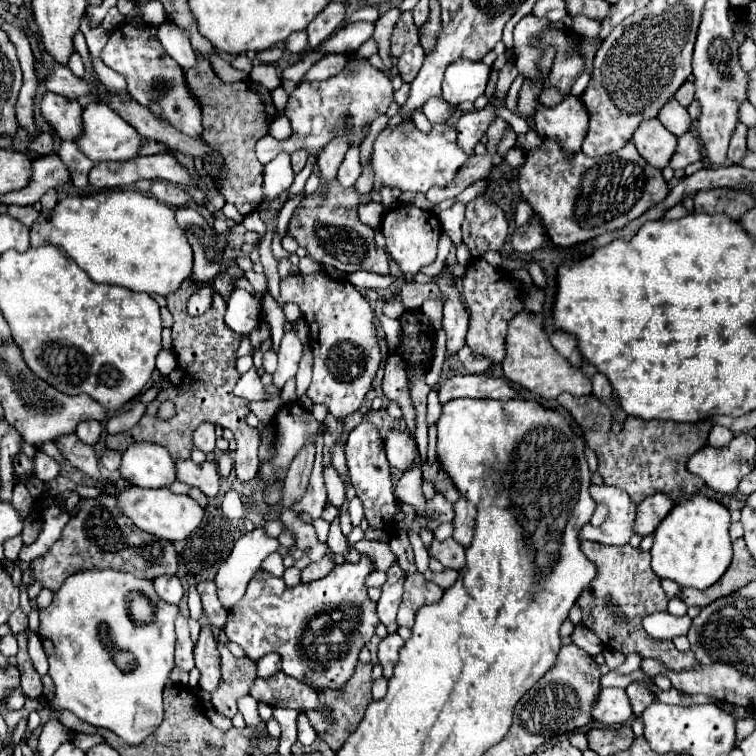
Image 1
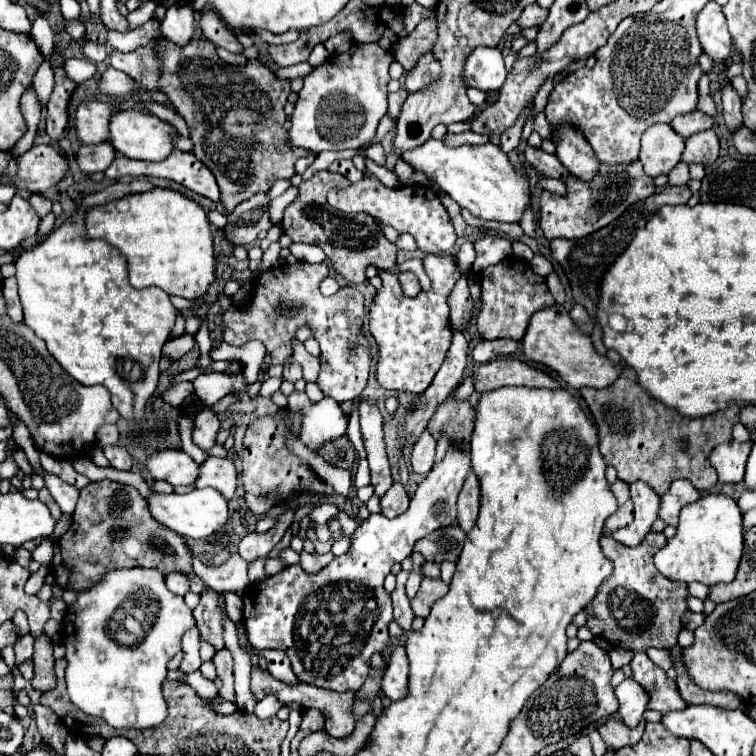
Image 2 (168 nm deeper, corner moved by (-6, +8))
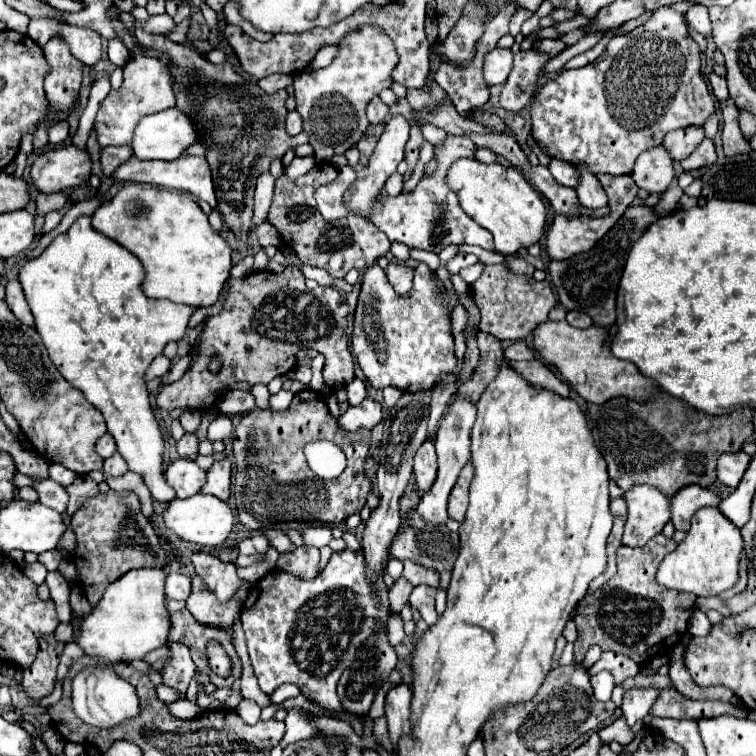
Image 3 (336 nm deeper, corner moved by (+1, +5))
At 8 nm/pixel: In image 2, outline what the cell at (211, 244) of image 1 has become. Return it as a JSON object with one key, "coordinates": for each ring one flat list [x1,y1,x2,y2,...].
{"coordinates":[[257,194,245,202,241,202,231,212,231,222,221,230,223,240,231,246,245,246,257,240,257,234,271,228,267,194]]}

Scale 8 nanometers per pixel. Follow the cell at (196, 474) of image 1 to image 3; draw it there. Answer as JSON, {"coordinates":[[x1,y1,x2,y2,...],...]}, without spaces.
{"coordinates":[[228,459,216,461,216,463,208,469,208,481,206,481,202,493,214,495,214,497,226,501,231,494,231,474,232,466]]}

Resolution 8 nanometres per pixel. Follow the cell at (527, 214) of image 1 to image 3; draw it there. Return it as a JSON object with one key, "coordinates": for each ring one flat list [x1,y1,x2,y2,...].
{"coordinates":[[628,207,628,211,620,217,620,221,606,233,606,237,586,255,572,257,568,261,552,261,550,277,556,285,556,293,560,303,566,309,578,309,592,317,596,325,612,325,616,321,616,291,626,265,628,251,632,245,644,235,648,225,656,221,656,213,650,207]]}

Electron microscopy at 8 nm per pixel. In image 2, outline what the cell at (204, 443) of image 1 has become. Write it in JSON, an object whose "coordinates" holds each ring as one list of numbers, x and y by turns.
{"coordinates":[[201,408,195,416,195,428,193,428,193,442,203,448,209,450,215,444,217,432,221,430,219,418,209,410,209,408]]}

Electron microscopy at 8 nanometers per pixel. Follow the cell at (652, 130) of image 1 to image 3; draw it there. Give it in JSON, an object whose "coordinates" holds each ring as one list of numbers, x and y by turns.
{"coordinates":[[660,145,636,159,632,177,640,189,648,193,664,193,674,179,674,161]]}

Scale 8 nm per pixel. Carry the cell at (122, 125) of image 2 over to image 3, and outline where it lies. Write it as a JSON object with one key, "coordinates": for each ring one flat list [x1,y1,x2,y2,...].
{"coordinates":[[172,107,172,109,166,109,166,111,160,111,160,113,154,113,154,115,148,115,140,121,140,125,136,127,136,133,134,133,134,139,132,139,132,149,134,149,134,155,138,159,162,159,162,161,172,161,172,159,178,159,190,145,198,143,200,141,200,129,196,125,196,121,192,117,188,117,184,111,180,111,178,107]]}

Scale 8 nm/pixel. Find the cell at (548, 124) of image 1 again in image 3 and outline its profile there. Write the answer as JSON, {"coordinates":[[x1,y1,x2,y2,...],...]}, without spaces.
{"coordinates":[[580,169,580,185,576,189,580,203,586,209,600,209,608,205,608,197,600,185,600,181,596,179,596,175,584,173,584,169]]}

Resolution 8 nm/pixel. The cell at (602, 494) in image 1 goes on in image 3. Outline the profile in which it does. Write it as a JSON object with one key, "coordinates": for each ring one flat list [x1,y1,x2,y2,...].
{"coordinates":[[636,485,624,493,628,503,628,521,624,531,624,545,642,547,654,535,662,533,670,521,670,499,656,487]]}

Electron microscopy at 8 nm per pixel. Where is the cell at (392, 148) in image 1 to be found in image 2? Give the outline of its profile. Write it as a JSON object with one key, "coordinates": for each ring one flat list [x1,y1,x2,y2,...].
{"coordinates":[[429,138,419,148,401,154,415,172,423,172,429,180,447,192,461,208,467,208,475,218,519,222,525,206,529,204,529,180,517,174,505,152,495,144,483,146,447,146,445,140]]}

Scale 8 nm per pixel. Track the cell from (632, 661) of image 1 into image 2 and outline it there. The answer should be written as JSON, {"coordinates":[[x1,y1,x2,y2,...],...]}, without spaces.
{"coordinates":[[649,648,647,650,647,656,653,660,653,664,657,664,659,668,663,670,669,670,673,664,671,664,671,656,669,656,669,650,659,650,659,648]]}

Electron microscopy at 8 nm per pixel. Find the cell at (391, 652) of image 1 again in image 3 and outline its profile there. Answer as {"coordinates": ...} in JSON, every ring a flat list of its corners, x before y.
{"coordinates":[[400,683,386,695,386,719,388,719,388,733,392,741,392,749,396,753,398,741,404,735,410,735,410,701,412,691,408,685]]}

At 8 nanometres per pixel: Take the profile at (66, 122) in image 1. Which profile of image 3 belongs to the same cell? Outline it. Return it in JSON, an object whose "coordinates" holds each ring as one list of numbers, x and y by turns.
{"coordinates":[[132,57,122,69,124,69,122,87,118,91,108,93,108,97,102,101,100,111,96,115,94,127,96,127,100,147,130,145,134,129,142,117,176,105,176,97,174,97,174,89,172,89,174,79,170,75,170,69,164,67,160,61,148,59,148,57]]}

